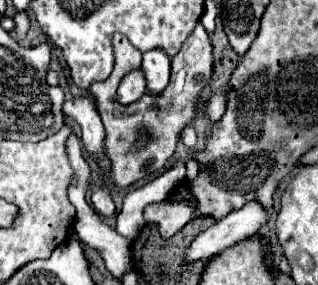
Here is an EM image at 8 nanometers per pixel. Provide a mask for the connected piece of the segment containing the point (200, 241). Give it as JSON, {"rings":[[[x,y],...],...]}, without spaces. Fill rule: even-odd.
{"rings":[[[246,202],[240,210],[232,210],[208,230],[200,232],[186,252],[186,260],[212,258],[218,252],[258,234],[268,224],[268,208],[260,202]]]}

